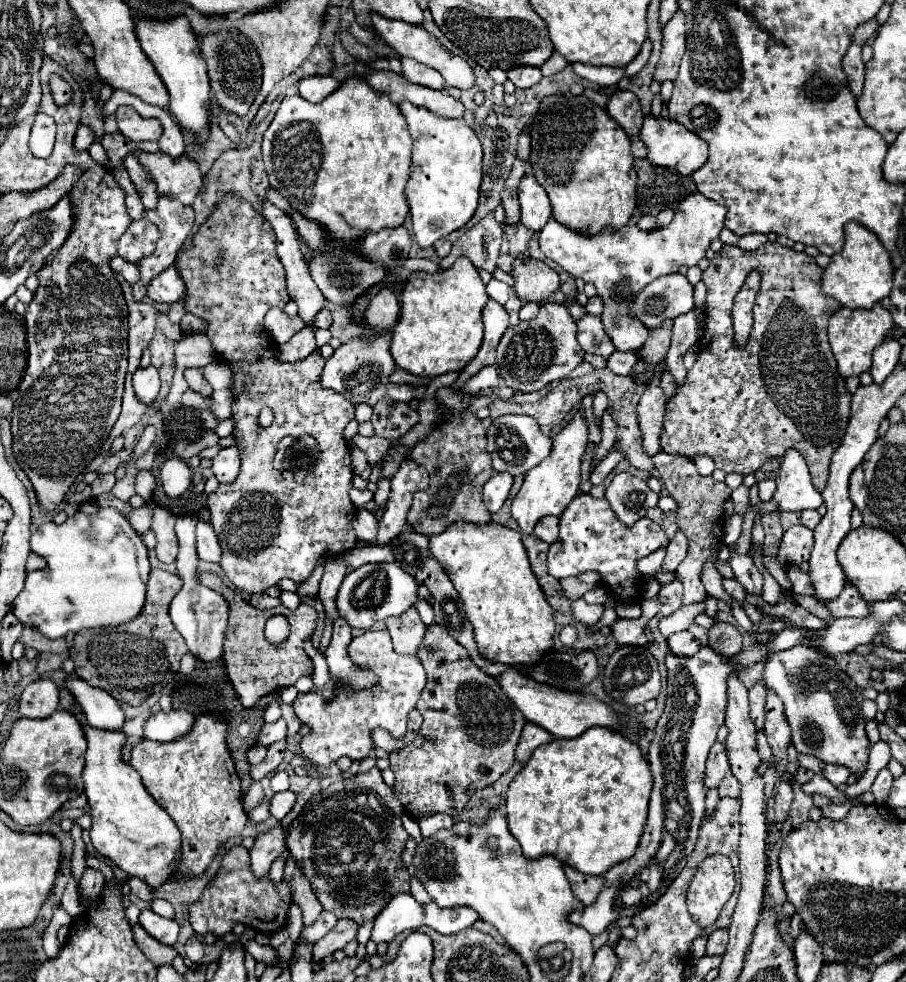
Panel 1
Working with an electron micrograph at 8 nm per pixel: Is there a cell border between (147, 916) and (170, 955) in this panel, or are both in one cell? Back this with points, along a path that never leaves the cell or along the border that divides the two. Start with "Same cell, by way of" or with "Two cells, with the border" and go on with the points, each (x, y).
Two cells, with the border (139, 924), (146, 930), (146, 933), (149, 933), (152, 937), (154, 937), (156, 941), (162, 942), (164, 945), (174, 946)

